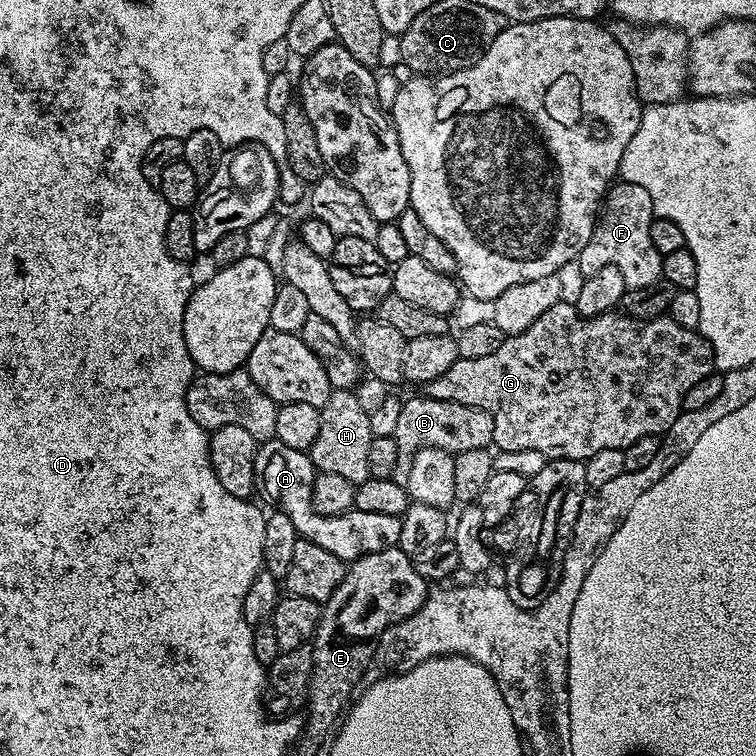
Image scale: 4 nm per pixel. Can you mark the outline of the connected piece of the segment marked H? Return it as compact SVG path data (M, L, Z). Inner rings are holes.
M334 390L327 402L320 407L322 423L318 426L318 438L310 450L312 464L317 473L339 474L351 484L361 484L370 479L370 430L369 409L352 390Z

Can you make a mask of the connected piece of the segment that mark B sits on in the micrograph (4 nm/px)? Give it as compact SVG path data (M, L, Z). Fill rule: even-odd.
M423 394L405 399L400 406L398 426L394 430L393 438L398 442L398 454L414 455L420 448L441 448L450 453L465 452L488 448L494 441L494 418L486 410L466 406L462 402L446 402L438 398L430 398Z

